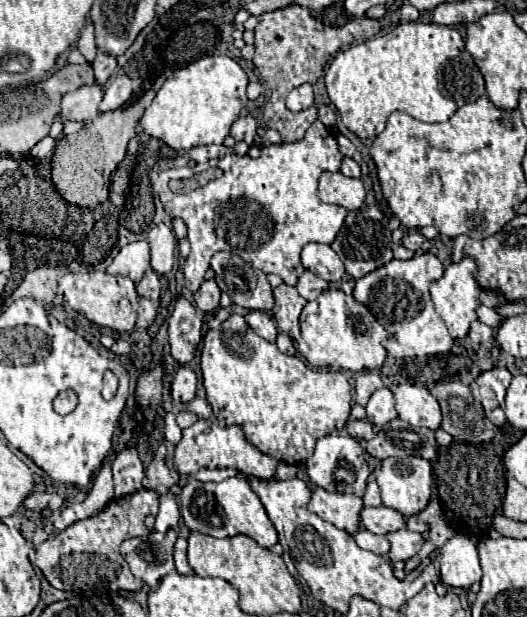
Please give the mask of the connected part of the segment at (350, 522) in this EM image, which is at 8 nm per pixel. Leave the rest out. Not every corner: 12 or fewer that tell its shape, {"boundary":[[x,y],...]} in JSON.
{"boundary":[[315,488],[309,510],[355,534],[363,500]]}

